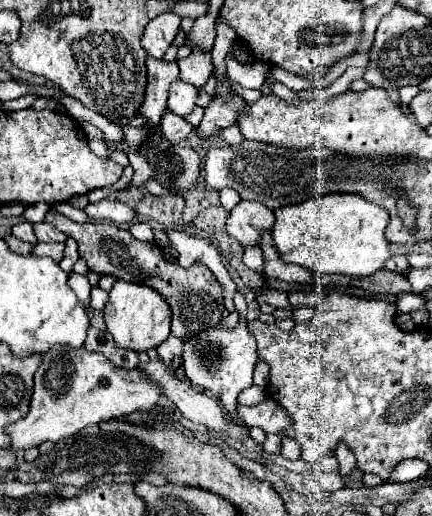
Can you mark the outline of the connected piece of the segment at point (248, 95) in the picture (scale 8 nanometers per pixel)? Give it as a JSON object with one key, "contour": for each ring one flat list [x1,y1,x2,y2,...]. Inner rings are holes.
{"contour":[[229,79,229,83,234,91,236,91,247,103,256,102,260,98,260,90,259,89,246,89,242,88,241,85,235,83,234,81]]}

